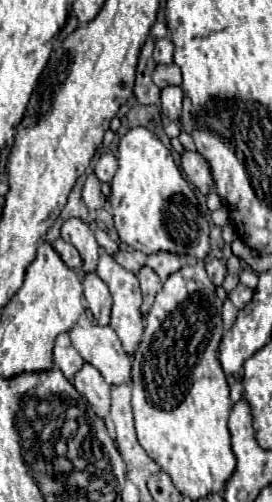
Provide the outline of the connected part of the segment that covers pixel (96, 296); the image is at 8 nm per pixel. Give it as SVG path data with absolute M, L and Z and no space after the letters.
M87 272L83 276L83 288L85 288L87 306L91 308L91 312L95 316L95 322L101 324L101 326L109 324L111 294L109 294L109 288L105 286L105 282L95 272Z

